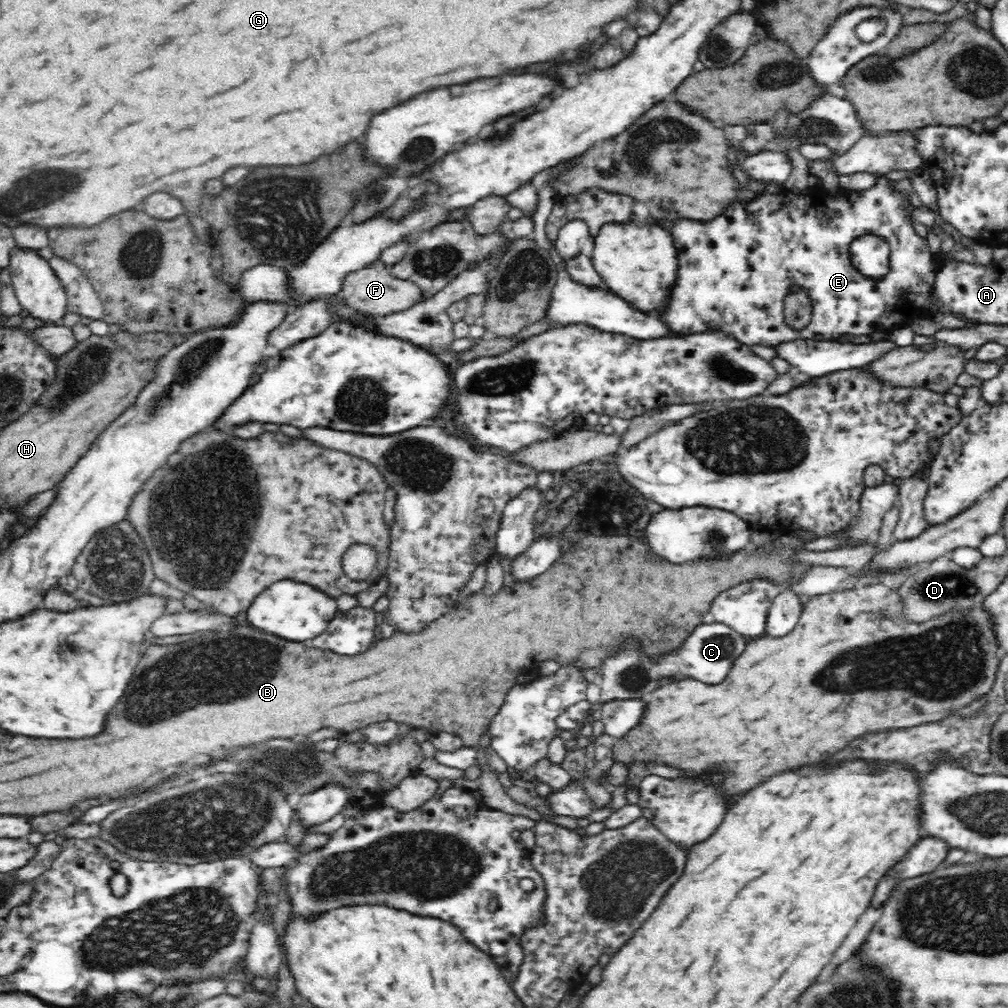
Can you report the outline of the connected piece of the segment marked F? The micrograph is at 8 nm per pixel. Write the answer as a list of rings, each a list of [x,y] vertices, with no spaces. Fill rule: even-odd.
[[[380,258],[370,265],[358,271],[351,271],[342,280],[338,294],[345,298],[350,306],[369,312],[369,314],[390,314],[394,310],[406,310],[414,302],[420,302],[425,298],[416,284],[395,278],[394,273],[390,271],[390,266],[384,266]]]

